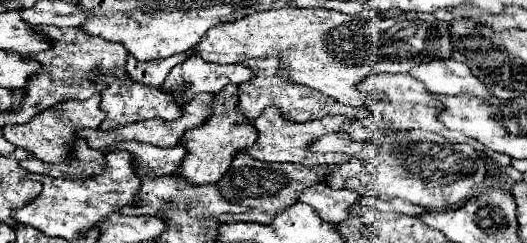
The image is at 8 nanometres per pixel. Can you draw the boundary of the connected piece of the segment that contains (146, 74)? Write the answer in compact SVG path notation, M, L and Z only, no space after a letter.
M184 52L184 54L176 54L176 56L170 56L166 60L152 60L152 62L136 62L136 58L128 56L126 60L126 66L124 70L128 72L128 76L138 82L138 84L146 84L146 86L162 86L162 80L168 76L168 72L184 62L186 58L190 56L190 52Z

